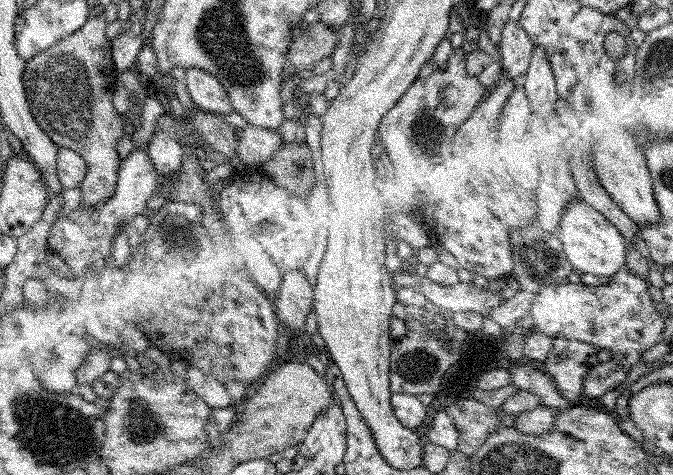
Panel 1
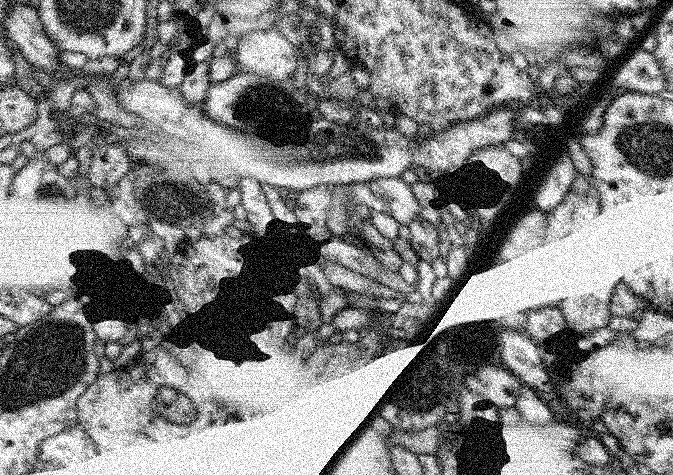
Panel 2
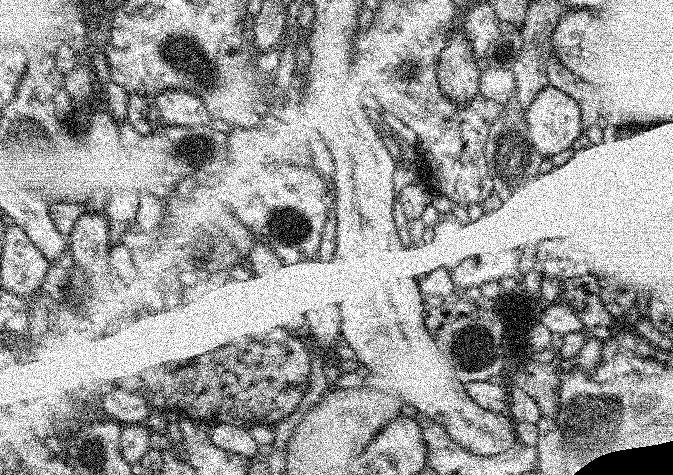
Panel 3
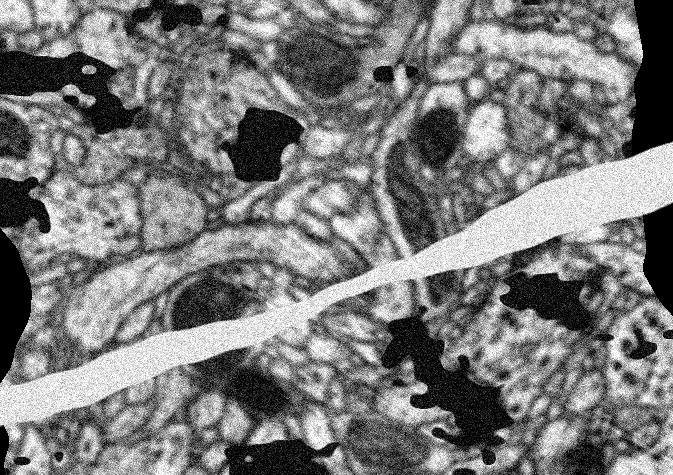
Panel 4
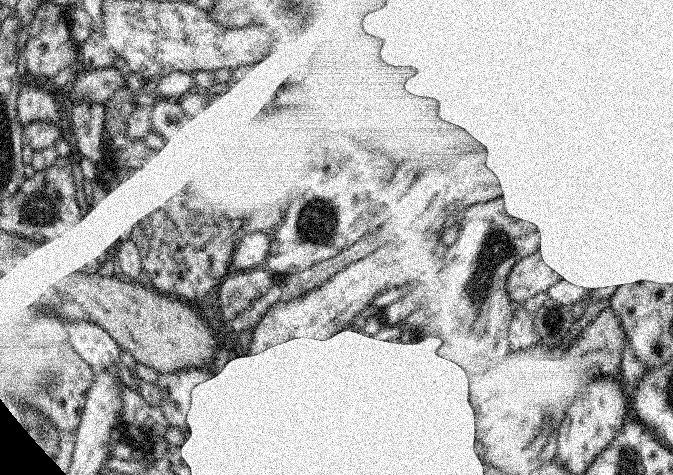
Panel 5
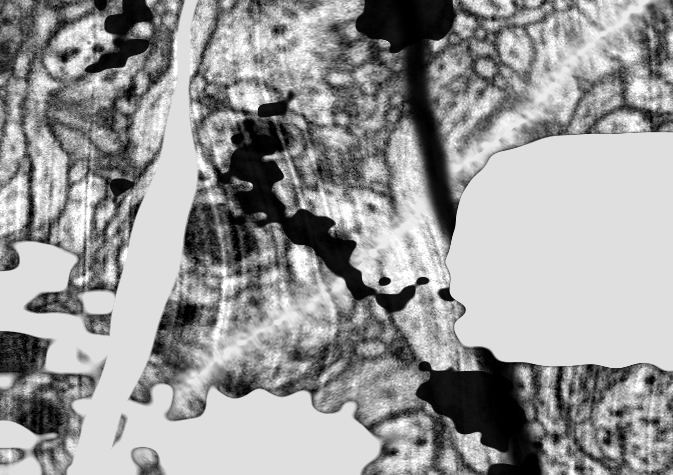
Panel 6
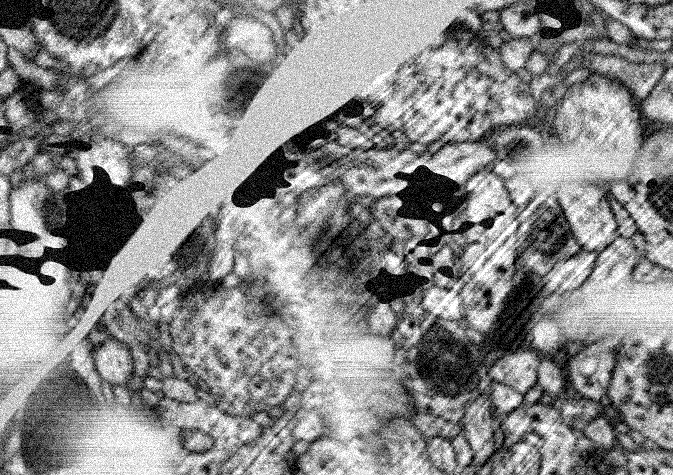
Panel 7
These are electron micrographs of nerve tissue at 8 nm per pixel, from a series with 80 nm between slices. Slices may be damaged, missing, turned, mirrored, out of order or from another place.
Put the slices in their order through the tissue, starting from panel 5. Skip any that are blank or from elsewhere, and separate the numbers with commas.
5, 1, 3, 6, 4, 2, 7

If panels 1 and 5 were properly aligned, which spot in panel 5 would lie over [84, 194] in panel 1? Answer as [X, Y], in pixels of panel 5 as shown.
[204, 8]

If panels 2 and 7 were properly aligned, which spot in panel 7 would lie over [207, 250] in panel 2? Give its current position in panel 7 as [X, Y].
[210, 307]

